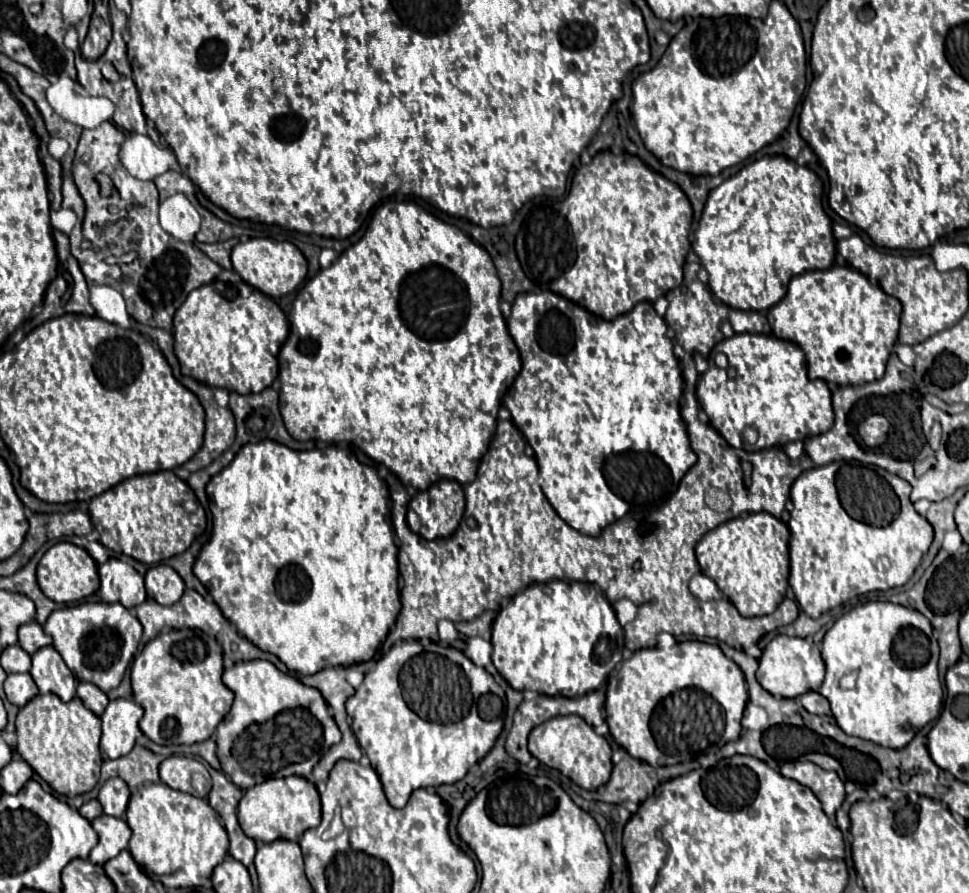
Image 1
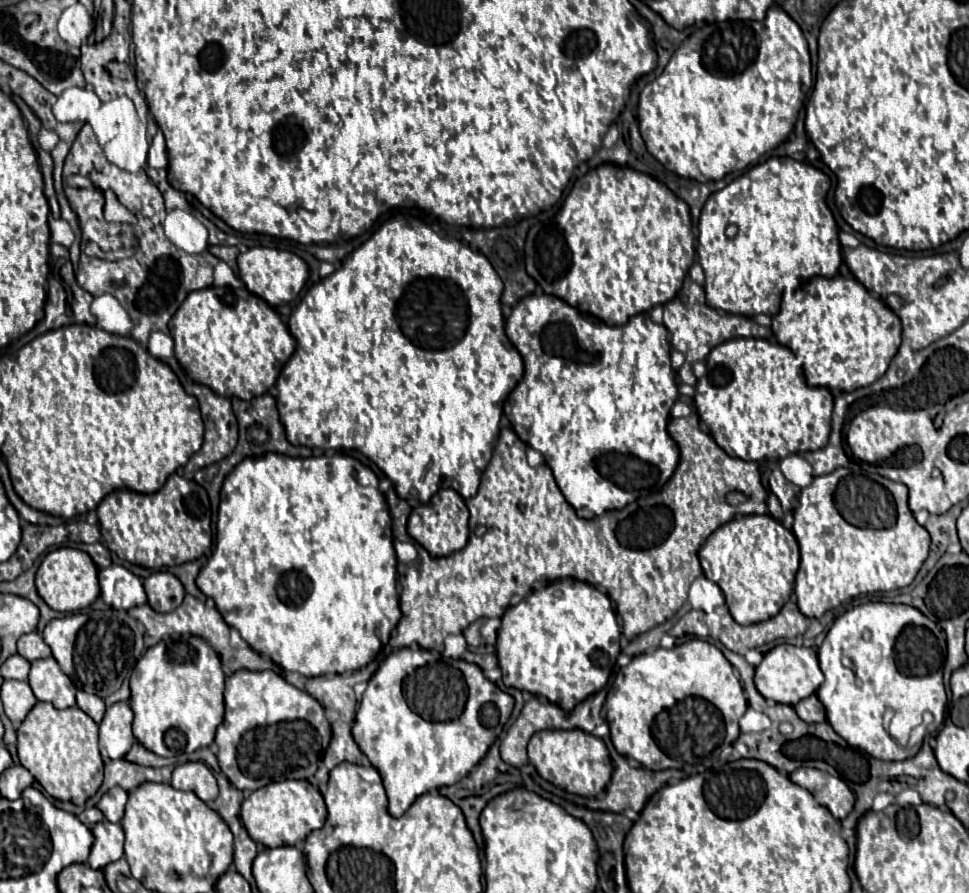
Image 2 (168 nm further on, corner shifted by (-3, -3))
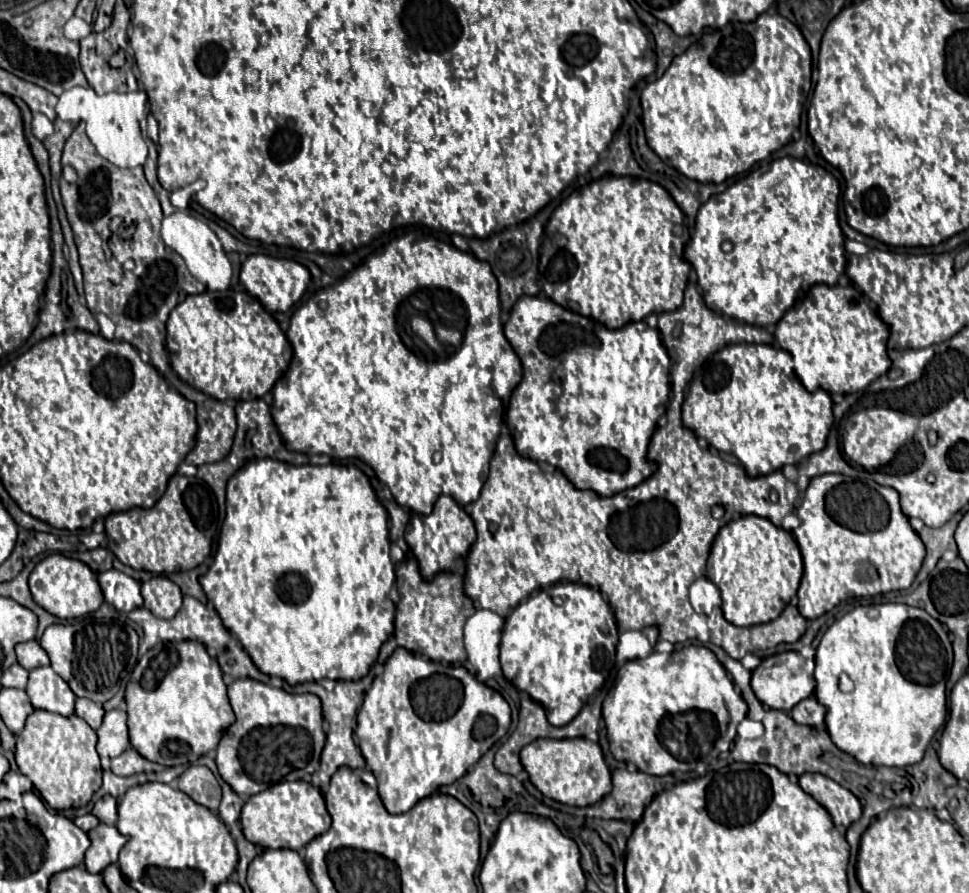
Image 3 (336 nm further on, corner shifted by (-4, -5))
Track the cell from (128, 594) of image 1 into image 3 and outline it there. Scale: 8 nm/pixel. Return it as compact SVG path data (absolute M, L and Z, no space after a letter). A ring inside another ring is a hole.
M109 569L105 573L99 573L99 585L103 589L105 601L119 611L127 613L127 611L143 605L141 583L121 571Z

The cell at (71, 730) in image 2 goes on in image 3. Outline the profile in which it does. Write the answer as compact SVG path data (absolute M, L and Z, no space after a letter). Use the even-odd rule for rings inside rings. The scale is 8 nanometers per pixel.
M35 709L27 717L25 729L17 735L15 759L17 759L19 771L31 779L31 783L35 785L35 789L41 793L41 797L45 799L45 803L51 809L61 811L61 809L69 809L69 807L85 807L91 801L91 797L95 795L95 791L101 787L101 763L99 763L95 745L97 745L97 733L81 717L77 717L77 715L63 717L59 713Z

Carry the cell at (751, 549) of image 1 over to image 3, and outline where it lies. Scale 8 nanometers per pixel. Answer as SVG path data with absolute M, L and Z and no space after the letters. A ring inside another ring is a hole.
M757 515L727 523L717 533L707 559L707 577L721 591L725 619L739 627L777 619L797 593L801 575L803 563L793 535Z

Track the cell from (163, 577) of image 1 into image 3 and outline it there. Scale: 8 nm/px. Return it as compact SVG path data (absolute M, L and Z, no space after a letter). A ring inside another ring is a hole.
M155 575L141 585L145 607L155 617L171 619L181 609L181 589L165 575Z

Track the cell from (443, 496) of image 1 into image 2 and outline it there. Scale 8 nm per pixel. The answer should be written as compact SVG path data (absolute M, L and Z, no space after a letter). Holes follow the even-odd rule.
M454 489L438 491L428 505L418 505L412 517L420 519L420 525L408 525L408 533L420 543L432 557L446 557L460 551L468 541L468 509L464 499Z

